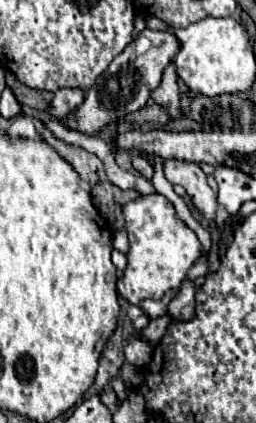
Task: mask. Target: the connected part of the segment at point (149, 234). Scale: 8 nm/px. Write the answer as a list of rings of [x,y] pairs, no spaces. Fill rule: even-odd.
[[[145,195],[123,207],[125,231],[129,235],[127,269],[119,281],[119,293],[133,305],[143,307],[149,319],[157,319],[167,311],[169,301],[177,295],[181,281],[201,255],[203,247],[197,235],[175,215],[173,205],[163,195]],[[147,301],[147,305],[143,305]],[[153,307],[155,309],[147,309]]]

